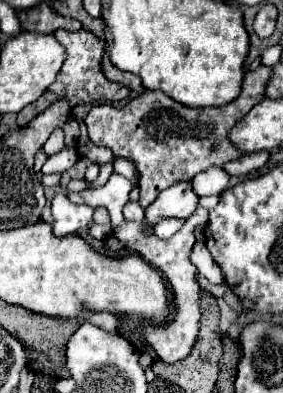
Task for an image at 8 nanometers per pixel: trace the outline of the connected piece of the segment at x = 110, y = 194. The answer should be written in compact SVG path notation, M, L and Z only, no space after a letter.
M113 172L105 186L95 190L71 192L69 200L75 204L87 204L93 208L105 206L111 214L111 227L117 228L124 221L123 208L129 192L131 192L131 182L127 182L127 178L123 178L121 174Z

